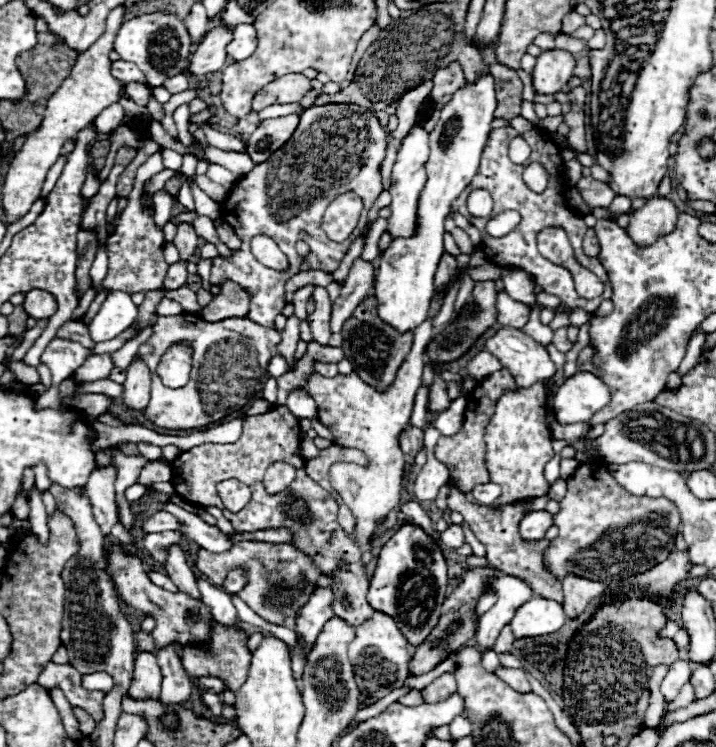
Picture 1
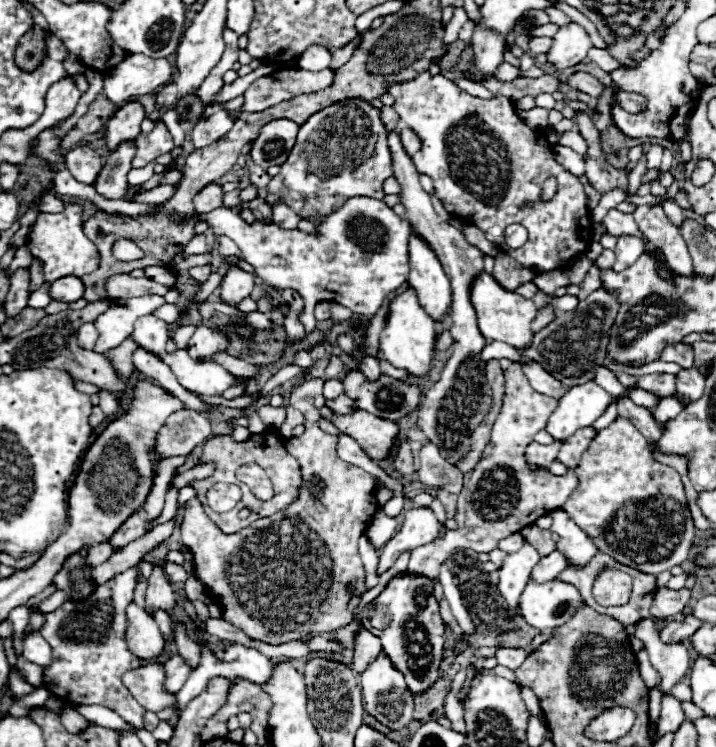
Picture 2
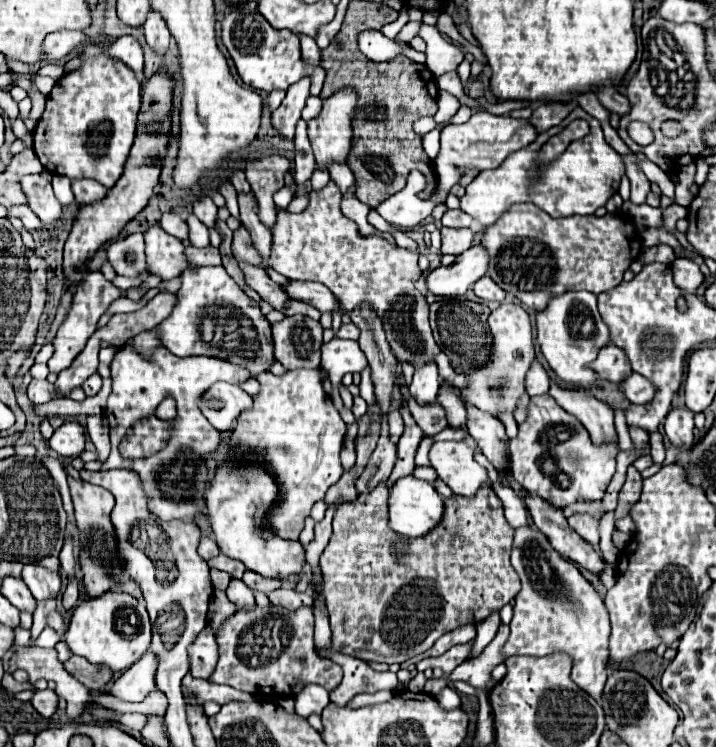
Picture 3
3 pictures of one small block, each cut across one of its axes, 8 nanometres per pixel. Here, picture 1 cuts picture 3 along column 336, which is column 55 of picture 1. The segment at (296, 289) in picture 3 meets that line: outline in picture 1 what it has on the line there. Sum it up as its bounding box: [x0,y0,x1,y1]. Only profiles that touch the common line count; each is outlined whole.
[22,290,56,320]

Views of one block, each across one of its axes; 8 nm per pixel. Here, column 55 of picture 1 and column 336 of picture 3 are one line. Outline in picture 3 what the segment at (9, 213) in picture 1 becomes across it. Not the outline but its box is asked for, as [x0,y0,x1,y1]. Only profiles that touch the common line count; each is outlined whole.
[308,88,356,170]

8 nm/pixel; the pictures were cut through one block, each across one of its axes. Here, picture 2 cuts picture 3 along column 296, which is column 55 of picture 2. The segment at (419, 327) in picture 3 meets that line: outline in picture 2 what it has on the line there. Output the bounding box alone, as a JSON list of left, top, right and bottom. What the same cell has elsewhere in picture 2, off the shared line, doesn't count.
[26,200,100,282]

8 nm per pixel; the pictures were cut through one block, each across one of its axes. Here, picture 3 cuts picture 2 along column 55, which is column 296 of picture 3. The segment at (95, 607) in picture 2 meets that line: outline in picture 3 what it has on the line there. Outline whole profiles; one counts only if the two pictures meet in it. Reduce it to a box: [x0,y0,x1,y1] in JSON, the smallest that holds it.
[208,606,342,698]

